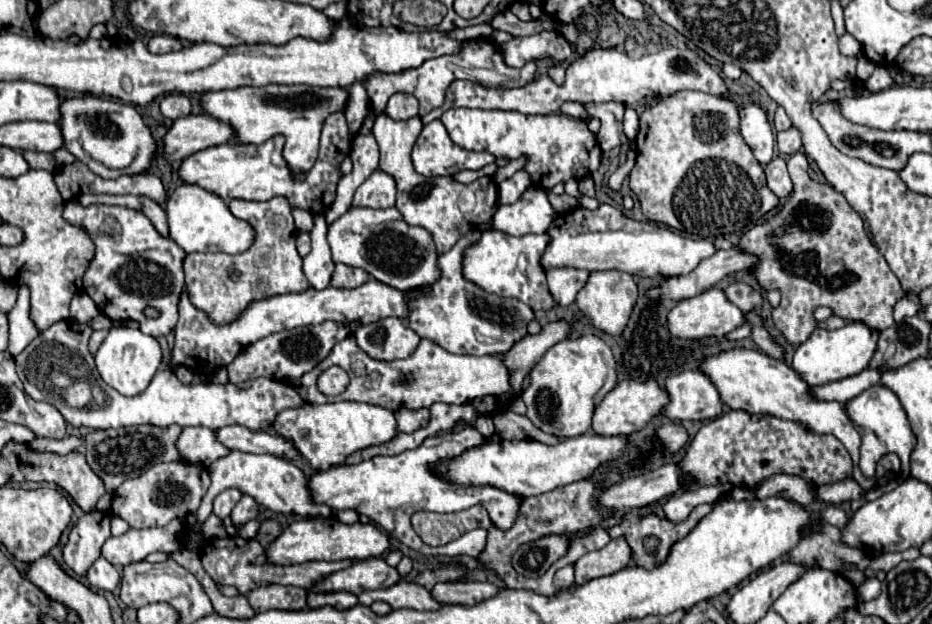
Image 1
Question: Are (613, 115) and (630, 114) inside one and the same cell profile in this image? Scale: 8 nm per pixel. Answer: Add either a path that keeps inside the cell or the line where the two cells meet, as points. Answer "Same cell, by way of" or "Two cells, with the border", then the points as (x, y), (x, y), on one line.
Two cells, with the border (626, 107), (623, 118), (623, 132), (629, 140), (635, 140)

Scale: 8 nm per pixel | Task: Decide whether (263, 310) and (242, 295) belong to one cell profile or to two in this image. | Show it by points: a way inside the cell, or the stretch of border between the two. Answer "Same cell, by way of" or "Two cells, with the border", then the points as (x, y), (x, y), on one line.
Two cells, with the border (188, 294), (191, 304), (198, 311), (204, 312), (213, 324), (224, 326), (236, 322), (252, 303), (281, 294), (298, 294), (305, 292), (310, 287)

